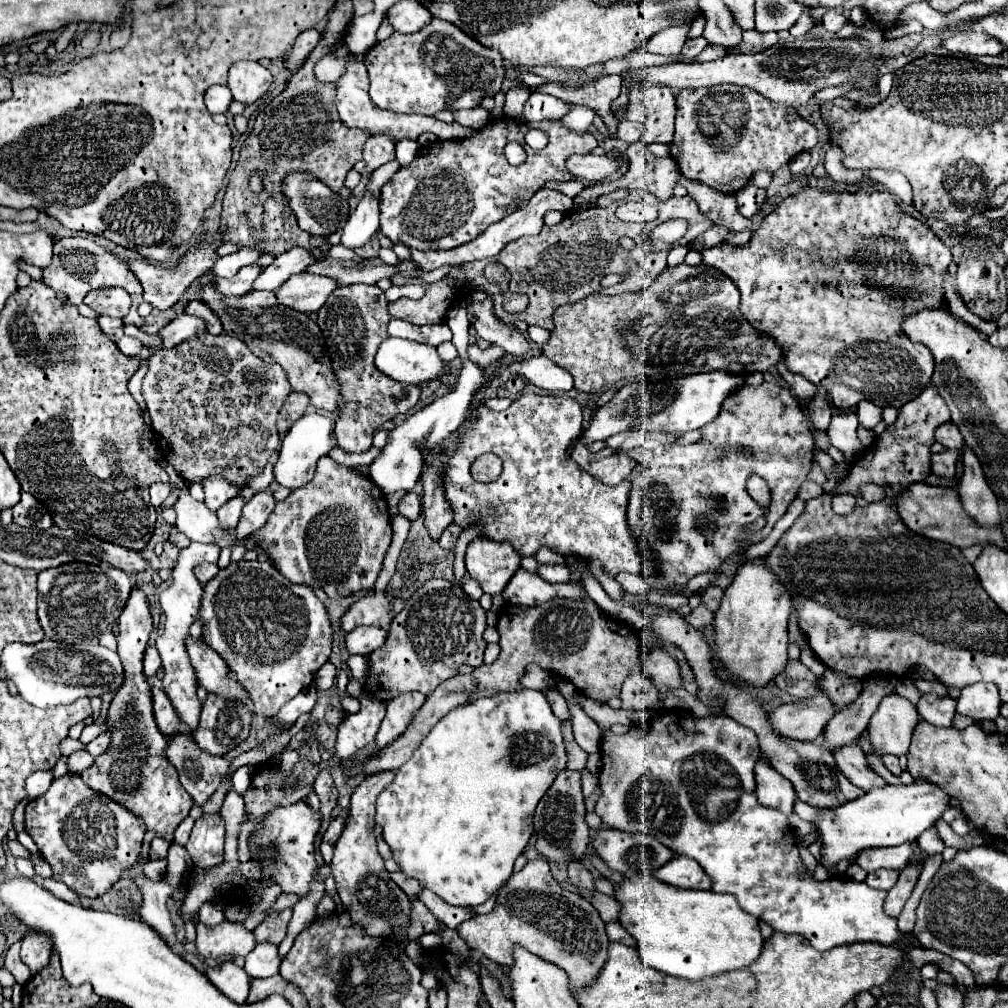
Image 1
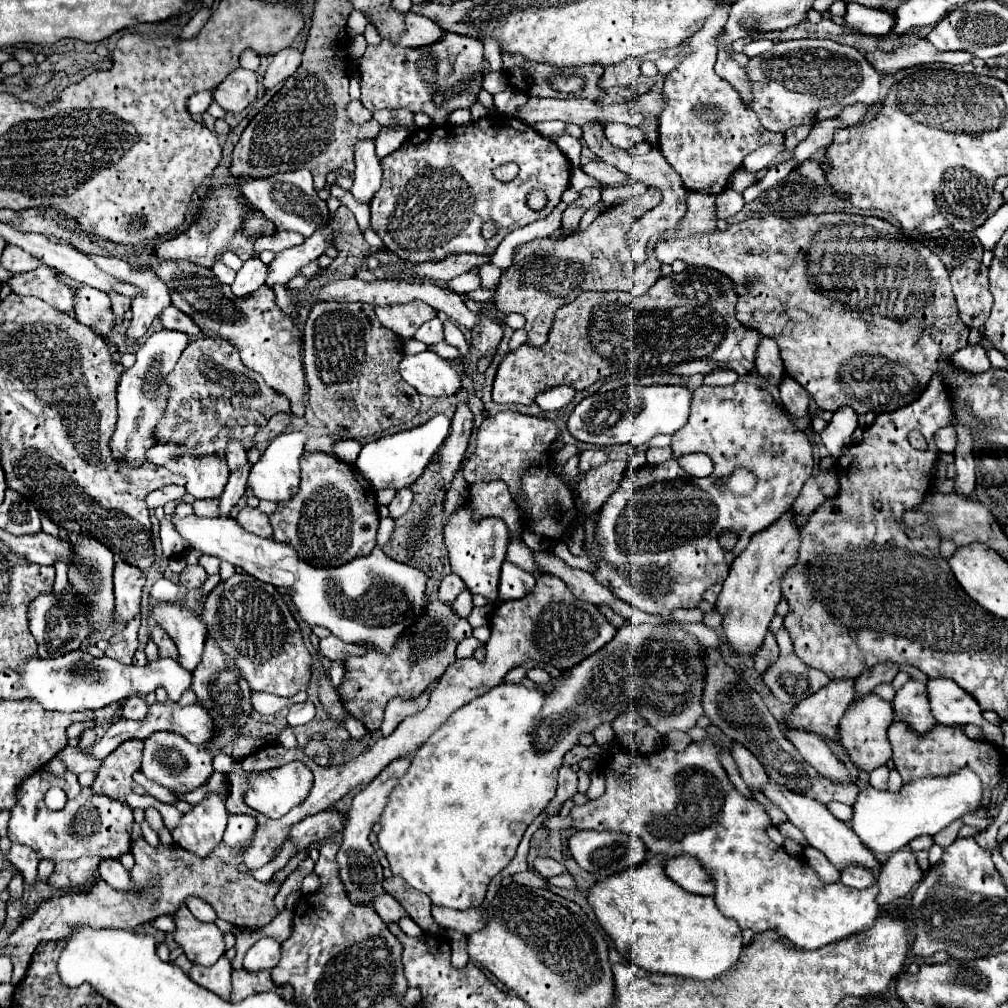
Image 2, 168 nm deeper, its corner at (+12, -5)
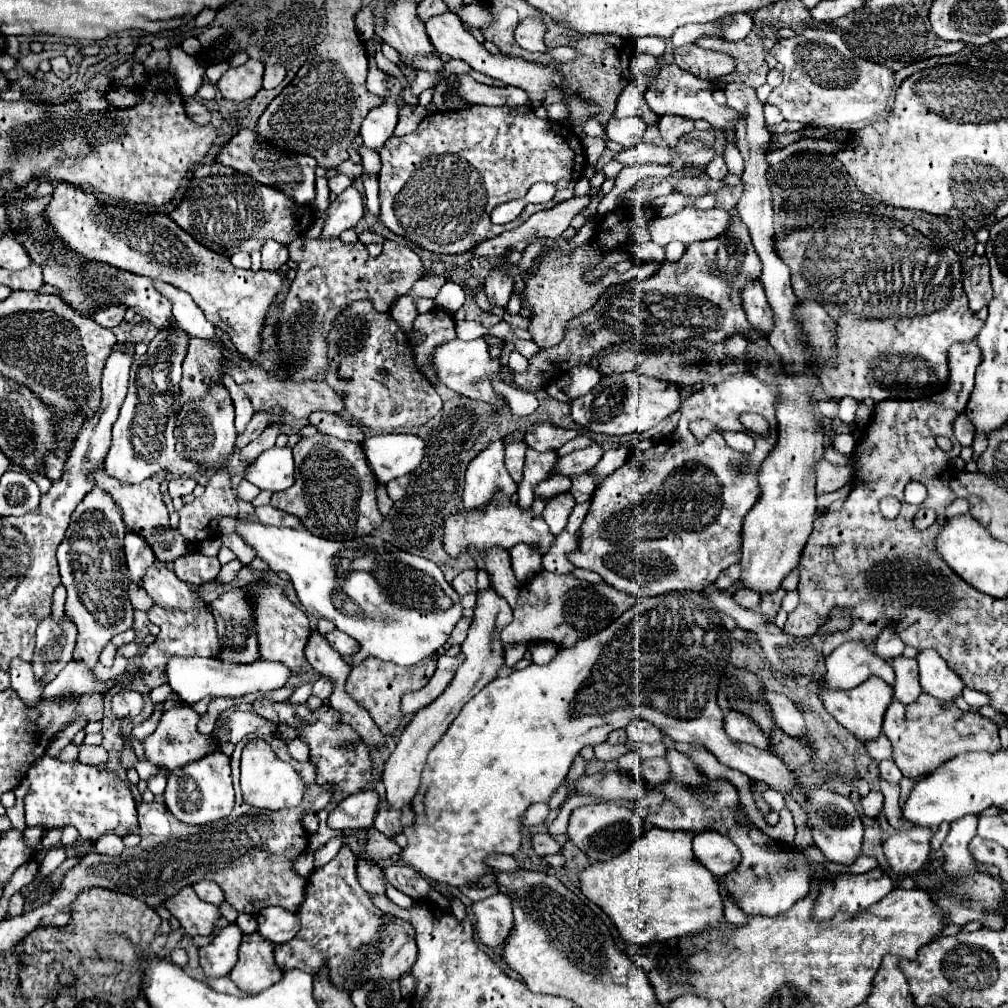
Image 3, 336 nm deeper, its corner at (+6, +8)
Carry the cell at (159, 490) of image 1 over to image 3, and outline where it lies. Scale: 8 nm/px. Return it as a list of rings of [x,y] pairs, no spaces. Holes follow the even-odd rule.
[[[173,478],[169,482],[169,494],[175,498],[175,496],[185,496],[185,494],[191,494],[193,488],[197,486],[195,478]]]

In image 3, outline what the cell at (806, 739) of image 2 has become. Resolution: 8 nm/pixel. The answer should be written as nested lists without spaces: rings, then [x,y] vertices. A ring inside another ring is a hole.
[[[765,690],[763,696],[771,704],[773,718],[785,734],[791,734],[791,738],[805,738],[807,736],[803,712],[787,696],[777,694],[777,692],[769,692],[769,690]]]

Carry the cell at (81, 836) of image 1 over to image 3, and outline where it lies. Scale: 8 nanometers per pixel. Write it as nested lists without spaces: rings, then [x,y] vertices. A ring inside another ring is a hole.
[[[45,754],[39,762],[33,762],[25,778],[29,780],[29,792],[25,794],[27,826],[41,826],[45,830],[75,826],[79,838],[87,844],[93,844],[103,834],[127,836],[139,830],[133,794],[113,772],[97,772],[79,760],[59,762]]]

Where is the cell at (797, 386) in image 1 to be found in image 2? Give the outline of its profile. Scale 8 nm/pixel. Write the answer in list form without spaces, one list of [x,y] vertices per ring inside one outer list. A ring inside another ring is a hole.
[[[761,337],[761,343],[757,345],[757,359],[755,359],[755,371],[765,377],[769,383],[779,385],[783,377],[783,359],[779,355],[779,347],[773,339]]]

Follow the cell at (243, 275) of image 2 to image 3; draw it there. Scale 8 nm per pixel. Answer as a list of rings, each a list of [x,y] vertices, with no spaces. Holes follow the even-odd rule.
[[[269,240],[267,244],[263,244],[261,248],[261,270],[279,270],[281,264],[285,264],[289,260],[287,248],[279,242]]]

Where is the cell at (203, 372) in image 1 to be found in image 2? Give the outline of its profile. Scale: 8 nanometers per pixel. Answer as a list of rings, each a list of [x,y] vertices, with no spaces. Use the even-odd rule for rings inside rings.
[[[201,337],[197,341],[191,341],[187,345],[187,349],[183,351],[183,355],[177,361],[177,367],[173,373],[169,373],[167,383],[171,385],[171,397],[167,403],[167,415],[159,421],[159,425],[155,427],[155,437],[159,443],[181,443],[185,447],[189,447],[191,451],[201,451],[201,453],[217,453],[221,457],[225,457],[225,447],[231,439],[241,439],[245,449],[251,449],[251,439],[253,435],[267,425],[267,419],[271,419],[277,413],[289,413],[291,411],[291,403],[289,399],[285,399],[285,395],[273,391],[273,387],[269,387],[261,375],[257,375],[255,371],[249,371],[239,355],[237,349],[219,337]]]

